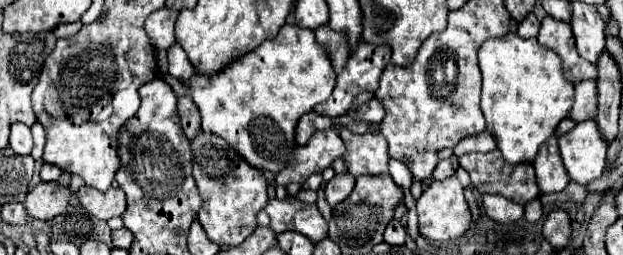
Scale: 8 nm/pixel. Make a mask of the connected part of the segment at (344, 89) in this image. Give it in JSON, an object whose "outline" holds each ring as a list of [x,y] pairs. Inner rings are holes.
{"outline":[[[360,43],[356,51],[350,55],[350,69],[344,67],[340,71],[332,97],[326,103],[314,107],[314,111],[332,119],[348,113],[358,93],[364,91],[374,93],[378,89],[380,75],[388,63],[390,63],[388,47],[370,47],[368,43]]]}

